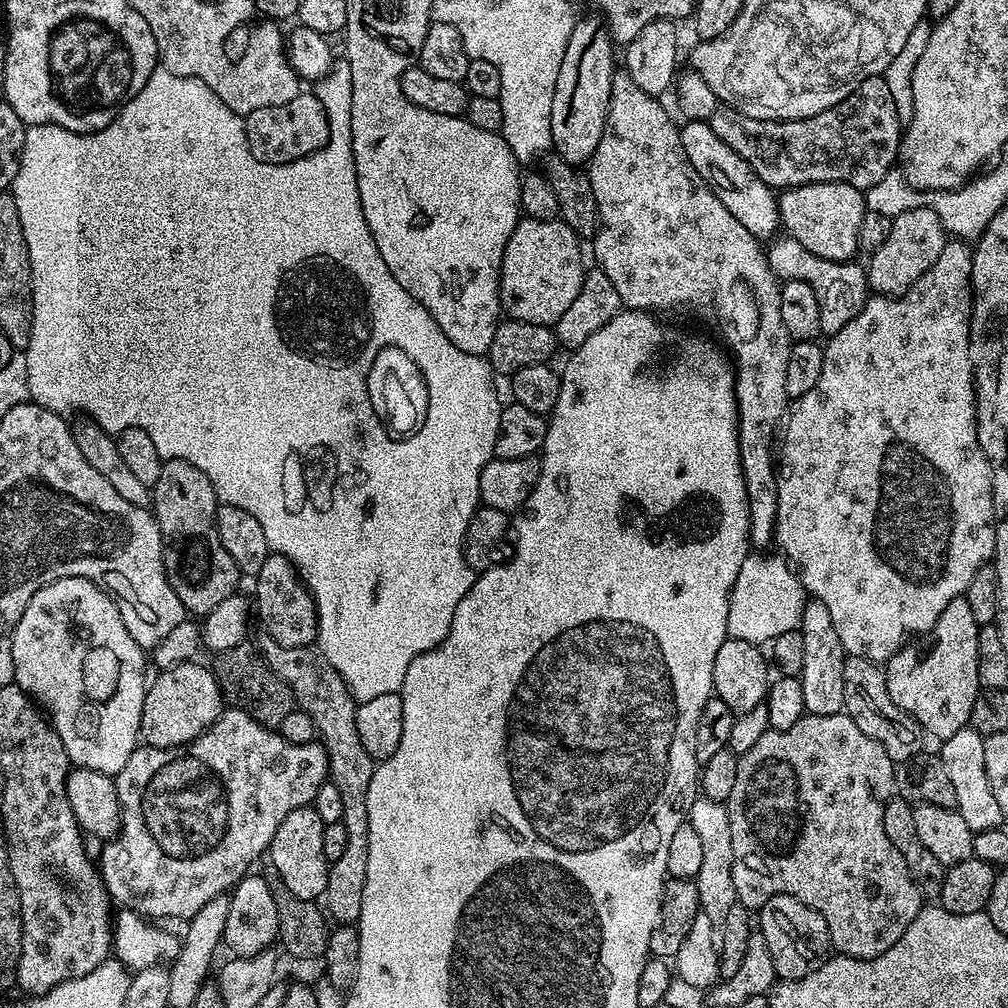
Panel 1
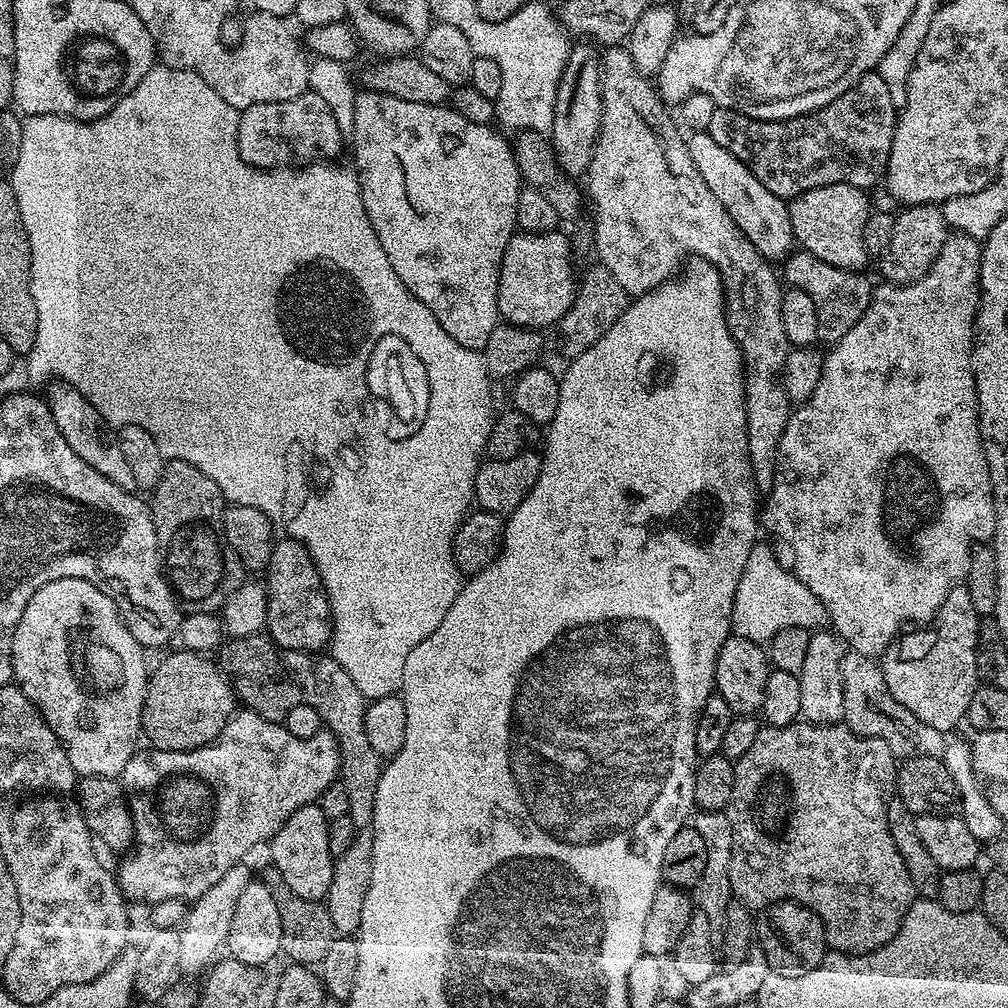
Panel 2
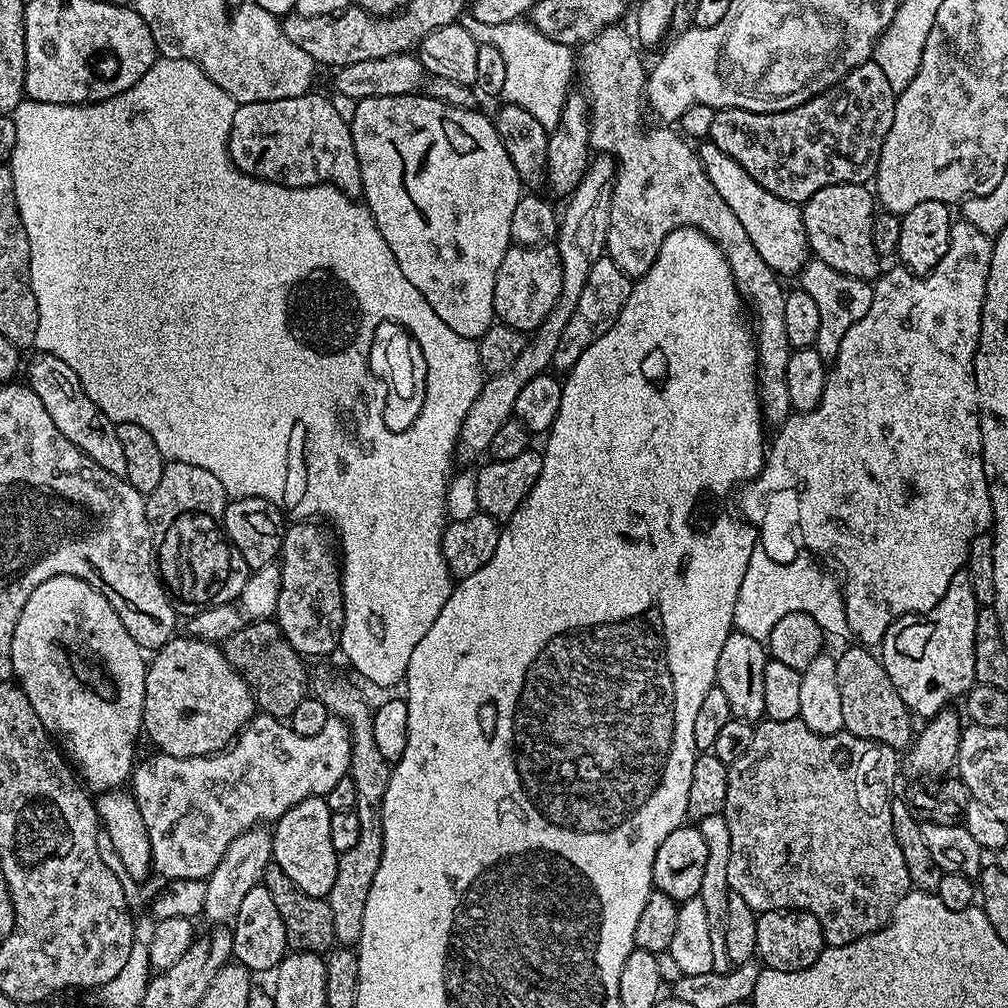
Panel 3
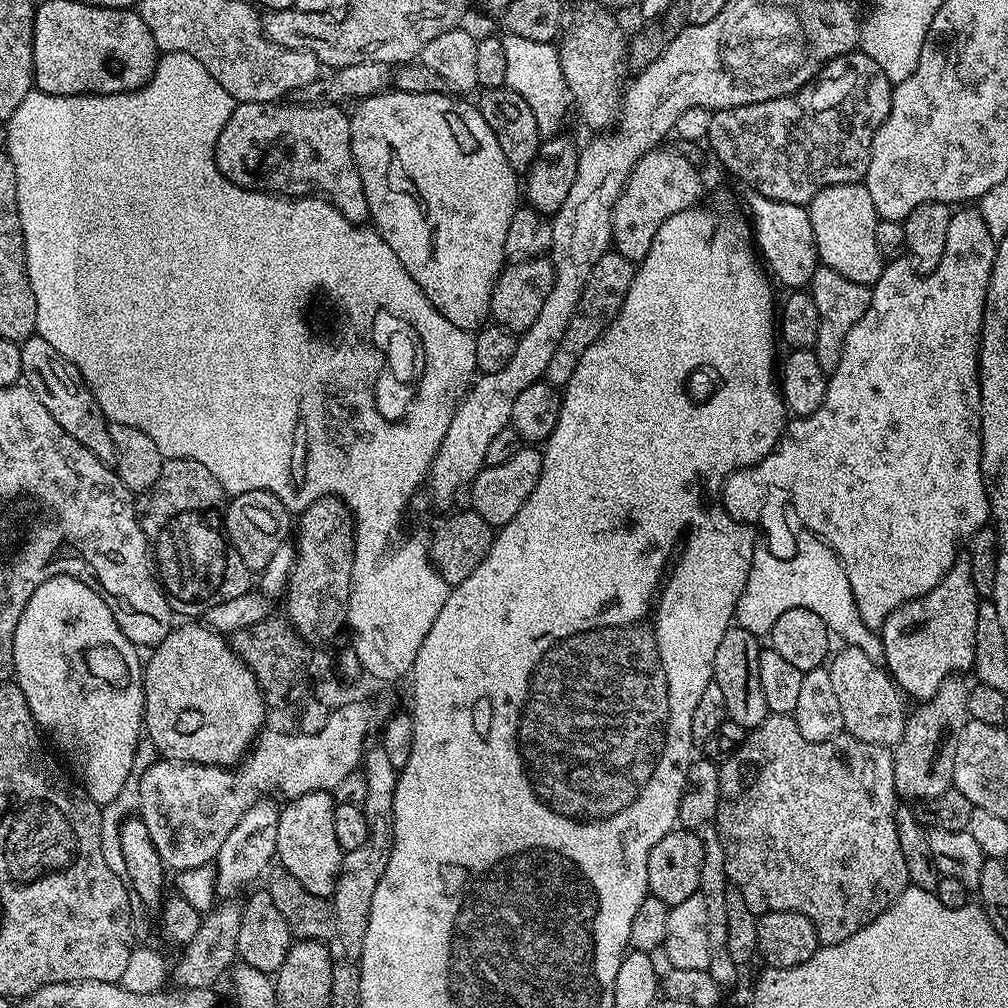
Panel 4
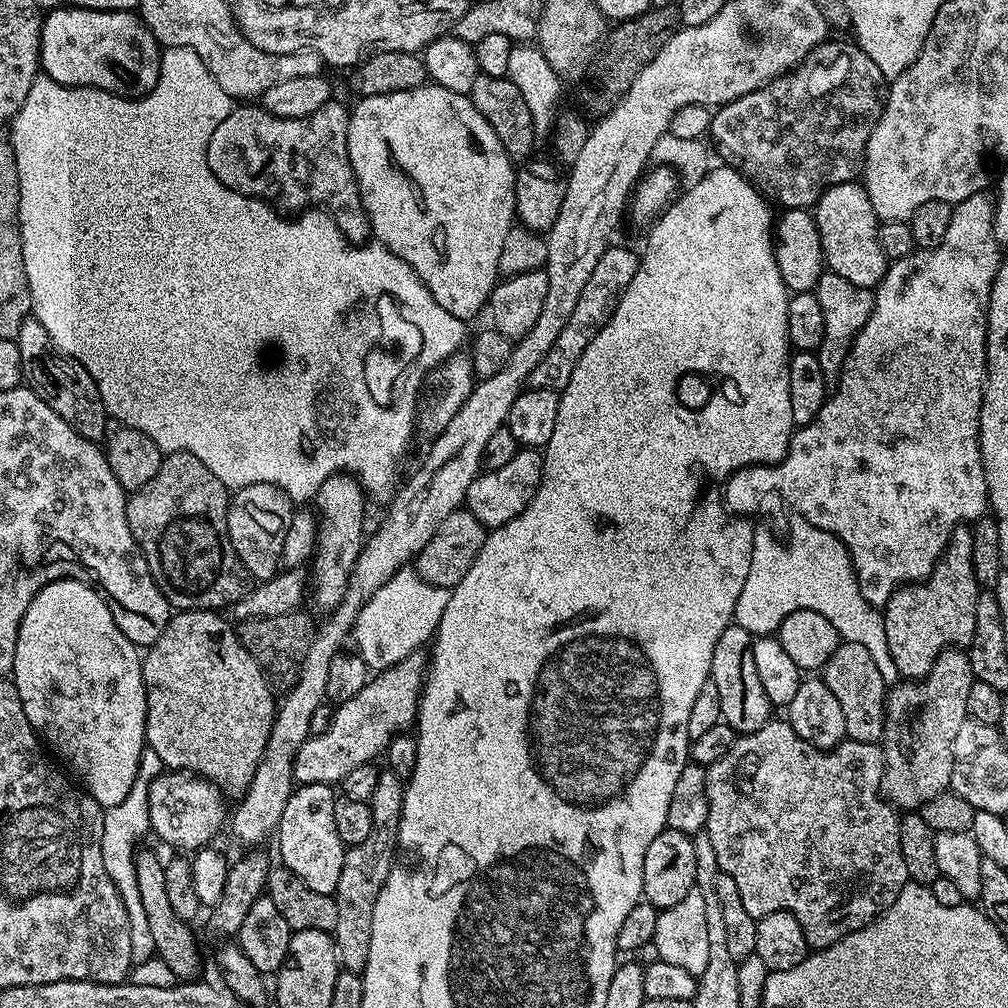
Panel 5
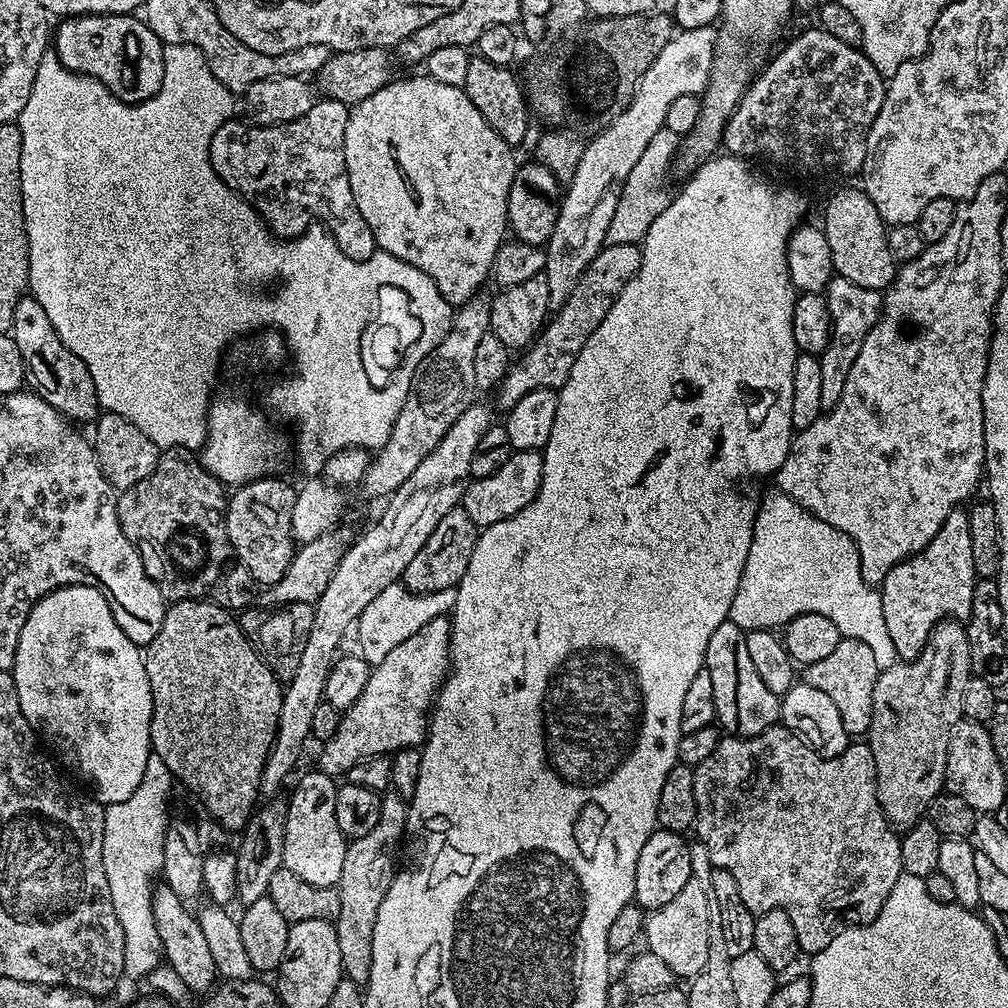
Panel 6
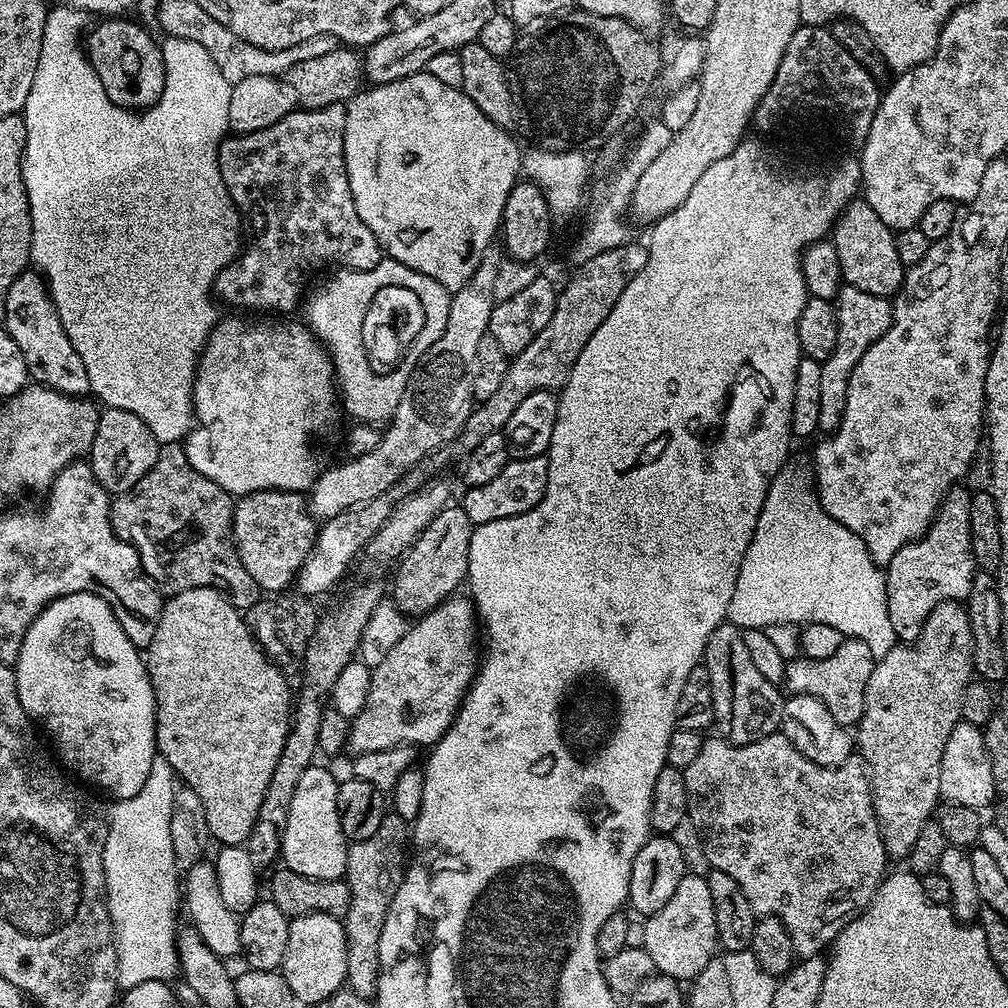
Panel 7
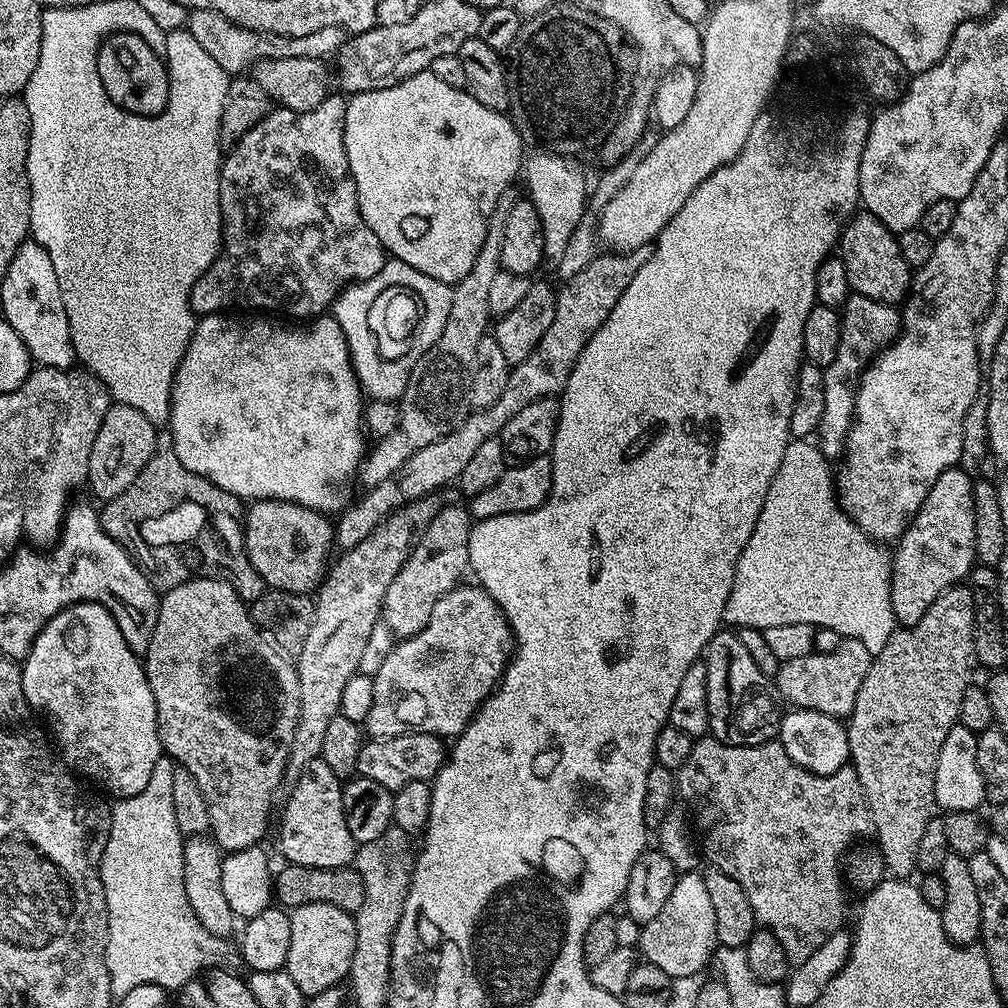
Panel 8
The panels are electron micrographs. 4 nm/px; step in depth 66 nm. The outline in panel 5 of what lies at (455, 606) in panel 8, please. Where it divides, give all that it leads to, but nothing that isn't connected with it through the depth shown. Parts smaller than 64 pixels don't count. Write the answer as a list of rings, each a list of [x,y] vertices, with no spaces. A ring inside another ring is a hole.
[[[423,651],[412,652],[406,659],[402,662],[398,662],[394,666],[383,669],[379,674],[373,675],[369,679],[366,686],[362,686],[362,690],[358,690],[358,694],[354,694],[354,698],[346,698],[345,700],[339,701],[335,705],[334,711],[332,713],[332,721],[330,726],[324,732],[317,732],[308,737],[308,740],[304,745],[298,750],[296,755],[296,760],[294,762],[294,781],[297,785],[302,784],[331,784],[333,786],[339,785],[342,778],[346,778],[346,774],[350,774],[350,770],[354,770],[354,766],[362,766],[363,764],[373,763],[377,758],[376,755],[383,753],[389,742],[395,738],[395,736],[407,733],[409,729],[415,725],[416,714],[420,707],[420,694],[424,690],[424,682],[426,679],[426,656]]]

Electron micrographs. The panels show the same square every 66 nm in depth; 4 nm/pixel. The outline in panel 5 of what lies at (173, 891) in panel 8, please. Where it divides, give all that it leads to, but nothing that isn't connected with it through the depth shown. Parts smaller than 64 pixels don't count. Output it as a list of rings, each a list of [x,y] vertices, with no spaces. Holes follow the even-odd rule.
[[[145,747],[142,758],[138,762],[138,774],[130,786],[130,794],[118,802],[118,806],[107,809],[104,813],[104,825],[102,826],[102,862],[106,866],[106,874],[114,882],[118,894],[128,911],[130,918],[130,946],[132,947],[132,959],[139,962],[130,973],[131,983],[138,986],[162,986],[168,988],[177,983],[176,975],[166,966],[166,962],[159,958],[153,958],[156,951],[154,937],[150,935],[150,925],[146,922],[146,910],[142,910],[142,898],[138,898],[138,878],[134,872],[136,854],[140,839],[149,835],[152,822],[150,820],[150,806],[148,805],[148,788],[162,775],[162,765],[158,754],[154,750]]]

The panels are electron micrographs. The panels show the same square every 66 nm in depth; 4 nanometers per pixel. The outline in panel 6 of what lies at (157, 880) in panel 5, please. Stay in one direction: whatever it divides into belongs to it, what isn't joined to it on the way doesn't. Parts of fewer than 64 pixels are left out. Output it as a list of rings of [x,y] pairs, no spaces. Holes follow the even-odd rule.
[[[160,882],[152,889],[152,909],[154,910],[154,922],[158,926],[158,938],[160,939],[160,950],[163,959],[170,965],[184,983],[185,989],[190,993],[204,992],[208,994],[213,991],[212,979],[217,979],[218,973],[212,959],[206,938],[202,935],[202,926],[195,915],[187,912],[185,901],[170,890],[170,886]]]

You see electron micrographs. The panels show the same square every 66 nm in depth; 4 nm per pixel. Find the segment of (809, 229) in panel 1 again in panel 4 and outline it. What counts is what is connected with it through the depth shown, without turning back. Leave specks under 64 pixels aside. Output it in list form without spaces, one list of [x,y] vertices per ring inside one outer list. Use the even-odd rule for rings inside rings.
[[[862,182],[826,186],[826,190],[814,194],[814,198],[806,207],[810,214],[810,226],[814,226],[814,242],[820,255],[820,264],[830,270],[838,270],[838,274],[842,274],[842,278],[850,278],[850,282],[869,286],[876,284],[886,261],[878,254],[878,245],[874,239],[874,226],[878,217],[867,186]]]

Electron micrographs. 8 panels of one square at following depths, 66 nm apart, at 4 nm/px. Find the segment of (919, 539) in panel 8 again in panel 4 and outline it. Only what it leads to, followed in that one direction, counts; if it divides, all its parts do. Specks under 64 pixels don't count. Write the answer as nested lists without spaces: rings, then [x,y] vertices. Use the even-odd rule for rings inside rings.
[[[957,558],[934,590],[898,606],[898,610],[884,619],[879,629],[884,664],[905,697],[913,696],[916,702],[929,700],[938,694],[938,686],[942,686],[944,680],[971,669],[981,599],[970,574],[970,562],[966,558]]]

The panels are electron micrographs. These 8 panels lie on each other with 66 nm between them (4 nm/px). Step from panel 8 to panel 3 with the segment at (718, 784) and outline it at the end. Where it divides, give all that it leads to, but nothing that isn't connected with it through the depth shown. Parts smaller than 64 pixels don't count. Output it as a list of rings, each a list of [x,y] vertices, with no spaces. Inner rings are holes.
[[[799,718],[786,722],[761,719],[754,727],[754,739],[750,741],[746,754],[742,754],[742,758],[738,758],[738,762],[734,762],[728,770],[726,806],[722,814],[726,818],[726,826],[730,828],[730,866],[726,866],[729,889],[740,894],[746,905],[757,914],[783,908],[797,908],[814,914],[822,926],[825,945],[830,948],[849,944],[883,928],[892,917],[898,902],[910,891],[912,883],[902,858],[902,850],[898,850],[898,842],[894,842],[890,818],[894,799],[892,783],[896,780],[896,756],[898,752],[895,748],[879,744],[877,740],[858,738],[843,730],[823,736],[810,730],[810,726],[806,726]]]

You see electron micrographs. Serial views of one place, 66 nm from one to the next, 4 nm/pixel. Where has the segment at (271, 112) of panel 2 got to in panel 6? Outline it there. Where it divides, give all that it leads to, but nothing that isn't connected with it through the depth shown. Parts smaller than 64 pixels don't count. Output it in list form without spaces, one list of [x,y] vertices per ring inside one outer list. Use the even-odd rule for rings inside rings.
[[[327,98],[317,99],[316,105],[302,118],[294,118],[285,124],[265,124],[249,126],[238,118],[229,119],[219,126],[209,146],[210,162],[224,180],[242,199],[255,210],[267,225],[269,231],[277,238],[300,236],[314,222],[319,222],[332,233],[336,245],[355,260],[365,260],[378,251],[376,239],[354,202],[354,190],[350,190],[350,178],[346,170],[346,122],[349,105]]]

